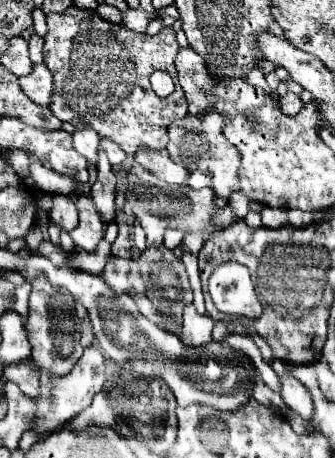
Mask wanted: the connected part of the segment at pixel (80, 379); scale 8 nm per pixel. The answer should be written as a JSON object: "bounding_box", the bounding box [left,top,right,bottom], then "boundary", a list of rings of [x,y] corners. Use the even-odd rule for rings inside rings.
{"bounding_box":[33,347,107,431],"boundary":[[[87,347],[69,375],[51,379],[47,373],[41,373],[41,397],[37,401],[37,405],[39,405],[37,407],[37,423],[33,425],[33,429],[53,431],[59,425],[63,425],[67,419],[75,417],[85,407],[89,407],[95,393],[99,393],[105,385],[105,379],[107,379],[105,367],[107,367],[107,359],[103,357],[103,353],[97,347]]]}

